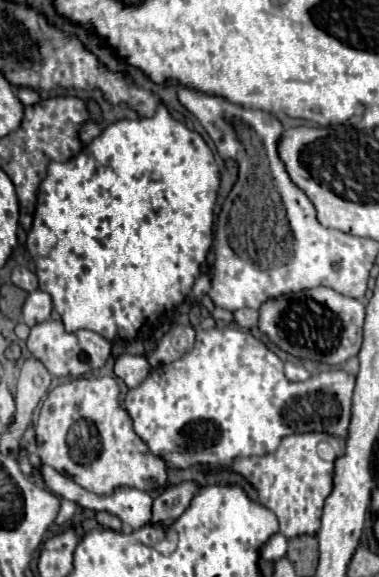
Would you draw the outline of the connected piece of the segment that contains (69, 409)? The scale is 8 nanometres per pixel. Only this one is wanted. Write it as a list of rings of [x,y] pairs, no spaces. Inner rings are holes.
[[[96,377],[96,379],[72,379],[68,383],[58,385],[52,389],[42,403],[40,417],[36,421],[36,447],[42,463],[54,467],[62,475],[70,475],[74,481],[92,479],[92,493],[96,495],[110,495],[116,487],[134,487],[140,491],[154,491],[166,485],[166,461],[152,455],[148,445],[134,433],[132,419],[128,411],[120,405],[120,387],[114,377]],[[74,419],[90,419],[96,423],[104,449],[98,459],[88,465],[72,463],[68,455],[66,435],[68,427],[72,427]],[[116,475],[116,477],[114,477]]]

